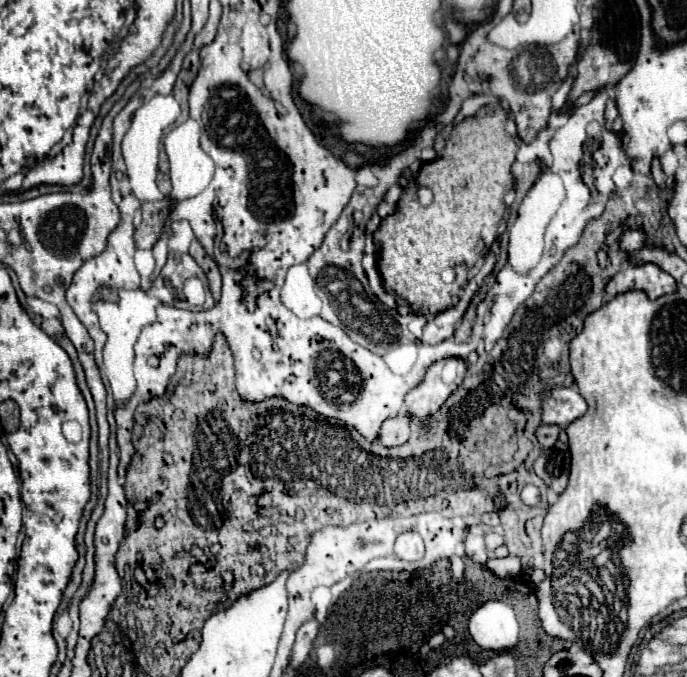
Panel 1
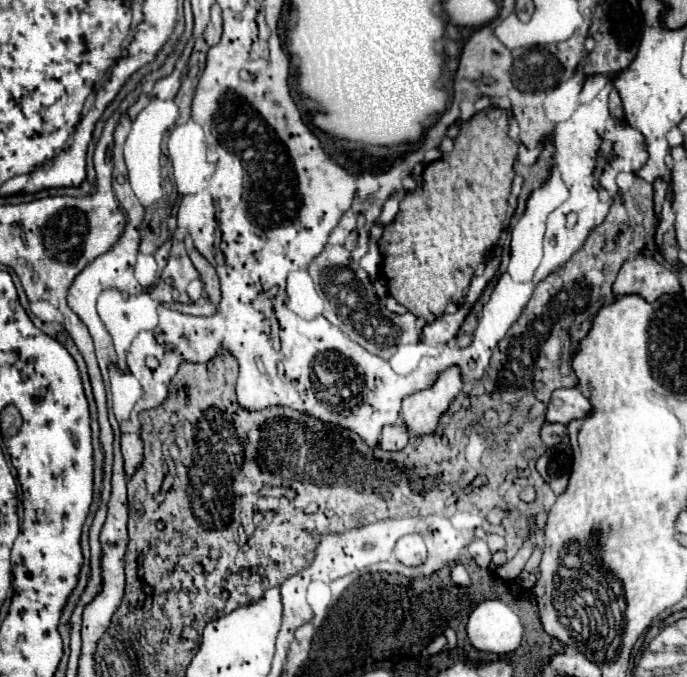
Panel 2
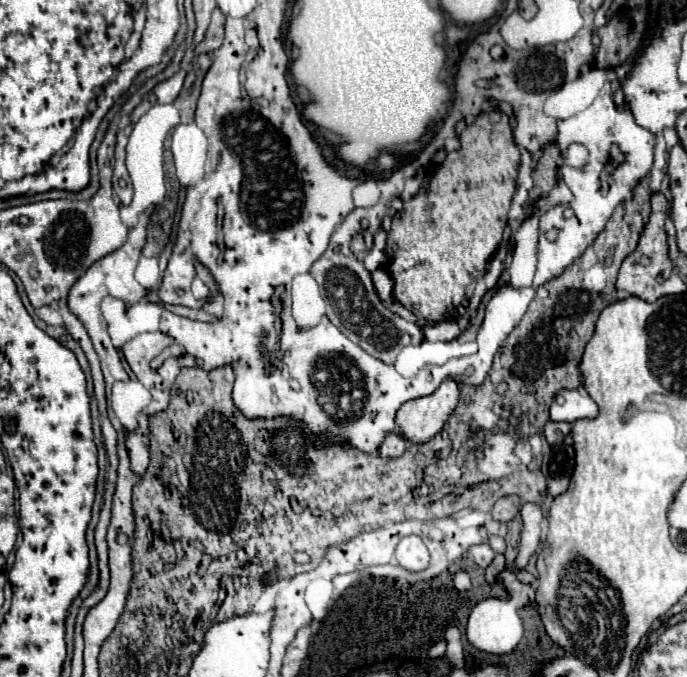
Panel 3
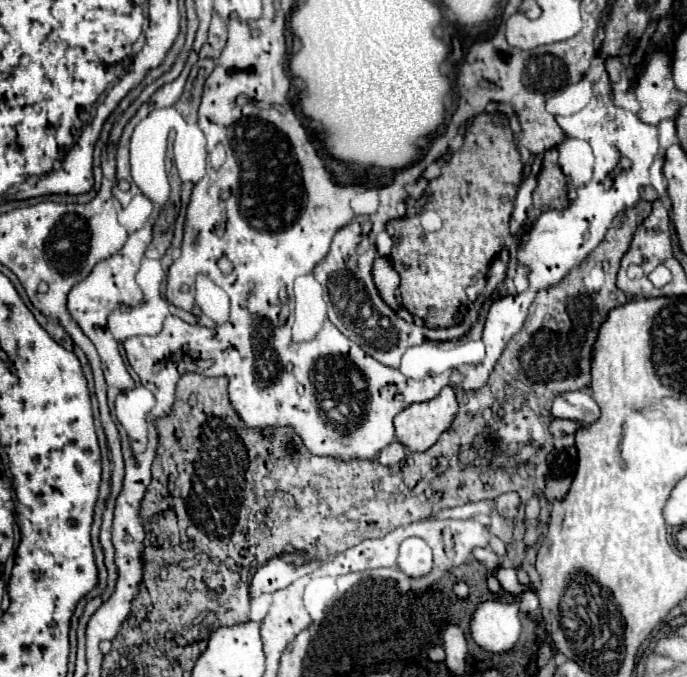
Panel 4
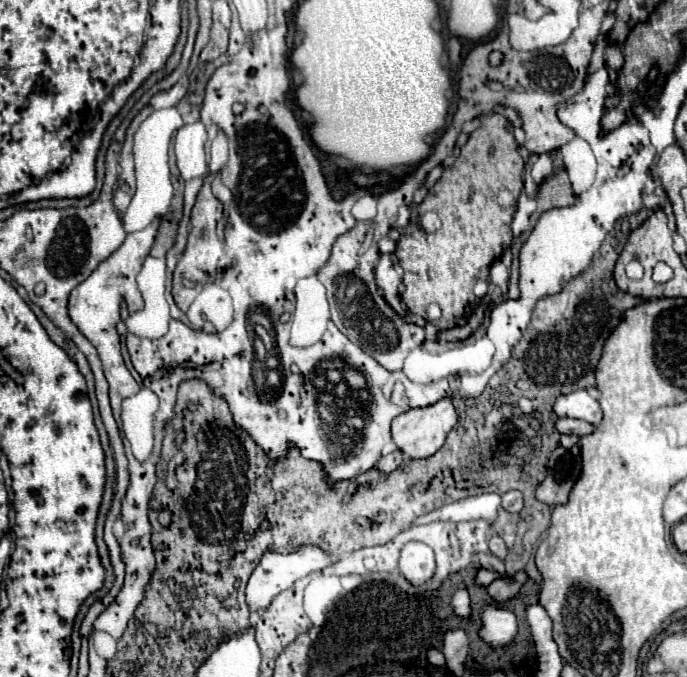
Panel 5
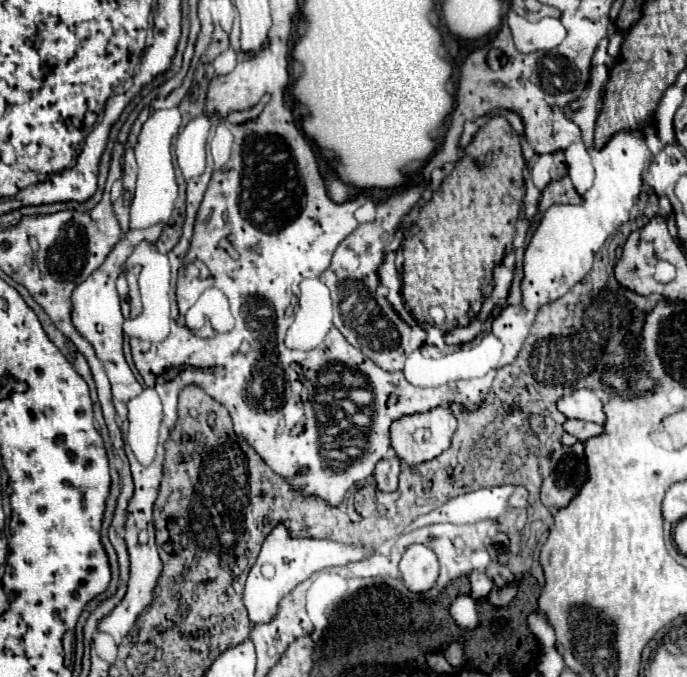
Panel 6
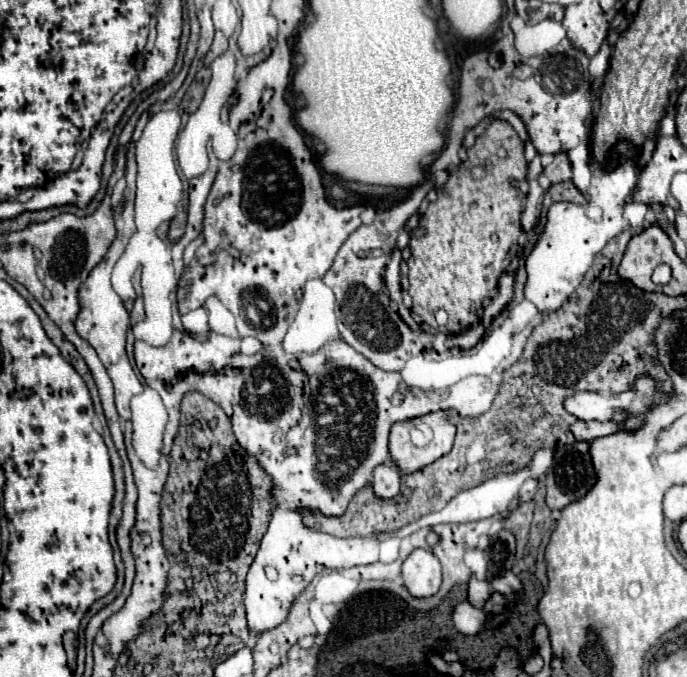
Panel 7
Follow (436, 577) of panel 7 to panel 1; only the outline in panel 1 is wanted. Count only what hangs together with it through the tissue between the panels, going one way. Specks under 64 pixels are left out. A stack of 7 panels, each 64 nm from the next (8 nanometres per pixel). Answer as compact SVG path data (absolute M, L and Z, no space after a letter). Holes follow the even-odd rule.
M404 532L396 538L396 546L394 546L394 554L400 560L420 560L424 556L424 542L420 538L420 534L416 532Z

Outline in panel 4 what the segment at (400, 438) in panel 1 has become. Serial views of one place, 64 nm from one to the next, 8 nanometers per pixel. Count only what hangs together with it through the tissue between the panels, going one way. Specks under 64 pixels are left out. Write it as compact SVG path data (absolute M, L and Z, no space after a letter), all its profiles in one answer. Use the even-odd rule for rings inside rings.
M394 442L394 444L390 444L388 448L384 448L382 450L382 454L380 454L380 464L382 466L392 466L392 464L398 464L398 462L402 462L406 456L406 450L404 450L404 446L402 444L398 444L398 442Z

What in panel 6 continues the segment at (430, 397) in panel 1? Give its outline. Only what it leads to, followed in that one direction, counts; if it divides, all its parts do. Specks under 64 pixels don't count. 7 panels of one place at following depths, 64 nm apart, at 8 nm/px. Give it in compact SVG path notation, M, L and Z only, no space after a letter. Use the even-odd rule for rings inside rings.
M434 408L424 414L412 414L404 416L400 420L394 420L390 426L390 440L396 456L406 462L408 466L416 466L422 462L428 462L436 456L440 456L444 450L450 448L452 434L456 432L456 418L452 416L450 408Z

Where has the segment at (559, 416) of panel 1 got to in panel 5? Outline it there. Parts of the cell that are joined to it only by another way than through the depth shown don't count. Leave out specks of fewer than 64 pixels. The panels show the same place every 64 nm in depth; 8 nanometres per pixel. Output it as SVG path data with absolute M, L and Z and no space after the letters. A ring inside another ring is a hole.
M574 390L566 396L560 396L554 404L554 412L562 418L580 418L580 420L586 420L594 426L600 424L602 420L602 410L600 410L600 404L598 400L588 394L586 390Z

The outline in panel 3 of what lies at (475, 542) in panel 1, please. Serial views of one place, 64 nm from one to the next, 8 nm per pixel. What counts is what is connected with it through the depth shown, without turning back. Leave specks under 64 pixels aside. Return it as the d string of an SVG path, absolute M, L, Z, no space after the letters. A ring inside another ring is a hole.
M478 544L478 546L472 546L470 548L470 554L474 558L474 562L482 568L488 568L488 564L494 560L496 552L492 552L492 548L488 544Z

